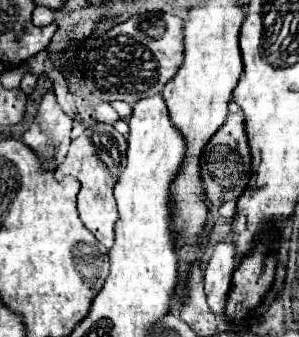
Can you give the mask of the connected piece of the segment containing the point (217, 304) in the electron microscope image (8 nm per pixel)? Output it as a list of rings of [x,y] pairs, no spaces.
[[[218,240],[212,246],[212,256],[206,264],[204,272],[204,288],[206,288],[206,298],[210,304],[210,310],[214,314],[222,314],[226,294],[230,290],[230,278],[232,270],[236,264],[236,244],[228,240]]]

